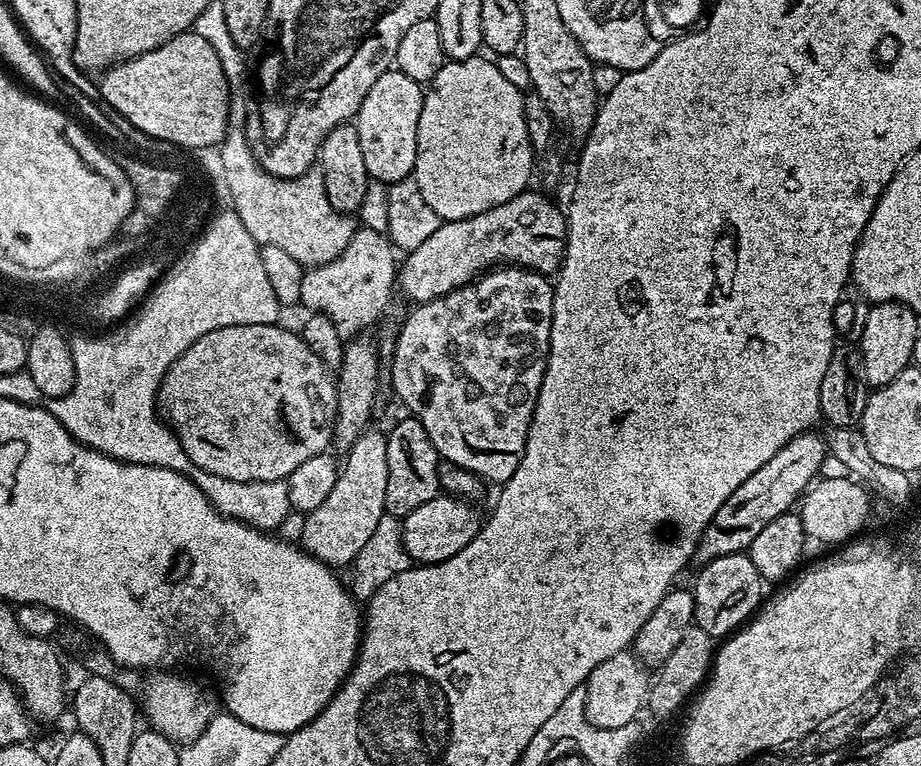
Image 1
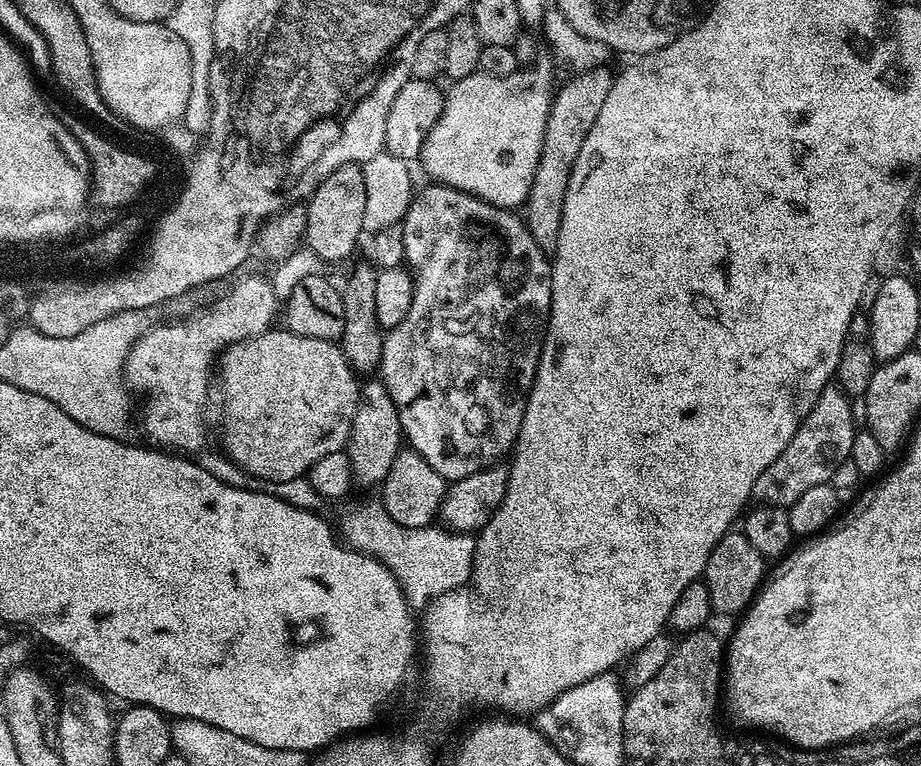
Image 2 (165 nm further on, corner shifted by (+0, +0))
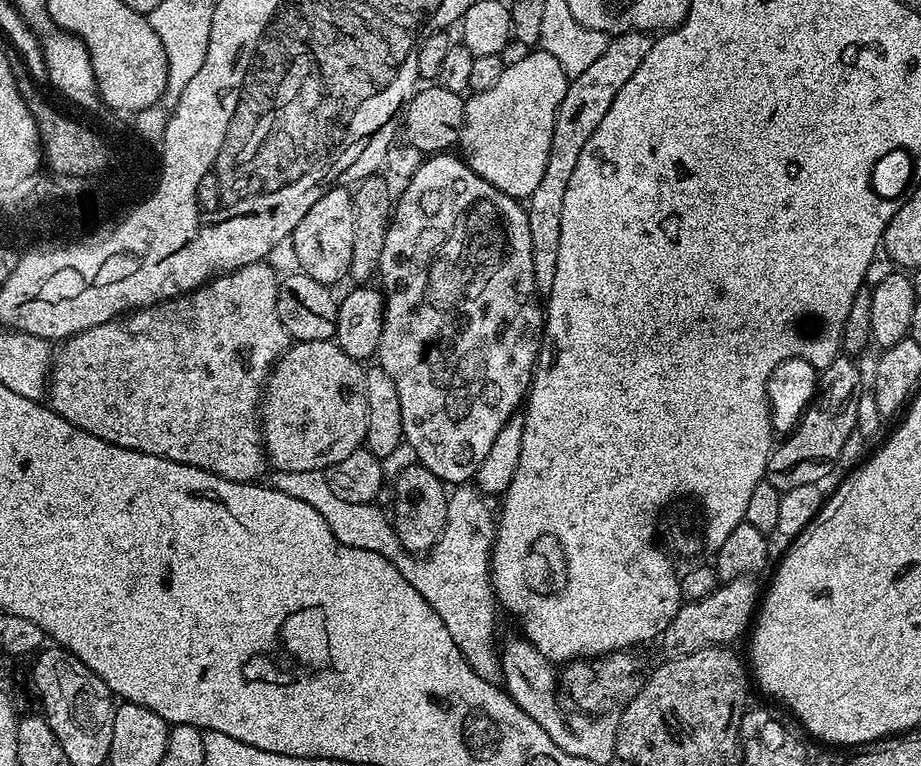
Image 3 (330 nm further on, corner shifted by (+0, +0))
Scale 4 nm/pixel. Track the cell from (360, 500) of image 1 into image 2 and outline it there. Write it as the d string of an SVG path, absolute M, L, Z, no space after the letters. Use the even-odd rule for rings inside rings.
M372 379L369 384L365 383L360 389L360 405L354 414L346 451L353 477L359 483L361 480L364 484L380 486L383 485L394 458L400 453L402 433L398 410L394 406L386 386L379 379Z

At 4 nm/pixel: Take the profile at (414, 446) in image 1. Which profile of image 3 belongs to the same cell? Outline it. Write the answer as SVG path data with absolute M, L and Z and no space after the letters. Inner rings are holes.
M412 462L409 468L404 468L396 476L396 485L392 488L392 508L390 507L390 519L392 527L395 528L400 545L406 551L413 554L426 554L436 545L442 530L446 526L446 510L448 509L448 498L450 492L444 481L439 480L429 468L425 468L419 462Z

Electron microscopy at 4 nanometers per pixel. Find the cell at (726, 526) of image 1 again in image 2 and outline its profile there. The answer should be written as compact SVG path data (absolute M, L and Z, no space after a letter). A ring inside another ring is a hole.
M839 387L825 388L814 402L810 414L800 421L786 450L782 450L782 454L778 454L778 458L774 458L774 462L770 462L770 466L758 474L758 482L754 482L752 487L752 500L770 508L787 510L794 502L798 502L798 498L802 498L802 494L806 494L806 490L829 483L836 468L849 459L858 431L857 425L852 425L852 404L853 401Z

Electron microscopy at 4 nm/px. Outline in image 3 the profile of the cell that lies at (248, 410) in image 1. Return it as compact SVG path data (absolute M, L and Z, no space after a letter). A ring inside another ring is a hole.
M301 340L293 343L288 351L272 365L268 383L262 393L260 402L260 422L262 425L262 439L264 441L264 454L267 463L277 472L297 472L298 470L326 470L330 465L342 462L354 450L358 450L364 444L366 438L366 382L364 381L365 369L357 360L350 358L340 348L340 345L332 340Z

